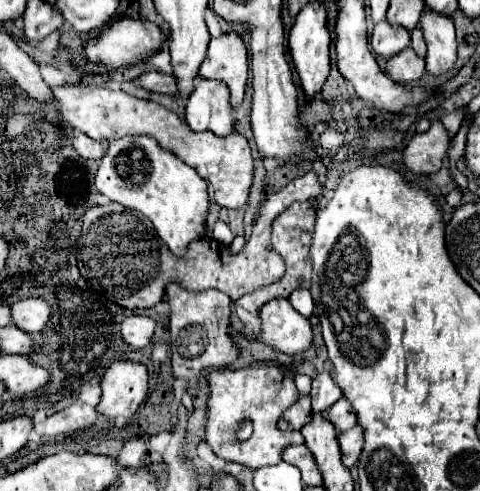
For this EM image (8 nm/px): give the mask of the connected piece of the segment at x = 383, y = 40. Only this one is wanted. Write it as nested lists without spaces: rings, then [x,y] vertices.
[[[381,21],[375,25],[373,35],[371,35],[371,47],[383,59],[389,59],[395,53],[401,53],[409,45],[411,41],[405,29],[393,29],[391,25],[387,25],[387,21]]]

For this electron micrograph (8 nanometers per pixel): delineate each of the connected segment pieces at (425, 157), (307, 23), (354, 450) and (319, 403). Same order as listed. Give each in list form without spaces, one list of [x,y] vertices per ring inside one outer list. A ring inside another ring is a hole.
[[[433,121],[427,133],[417,133],[407,143],[403,151],[403,163],[415,175],[437,173],[441,169],[443,159],[447,157],[449,145],[451,137],[443,129],[441,121]]]
[[[309,1],[299,17],[295,19],[295,25],[289,33],[289,53],[293,59],[293,67],[299,75],[299,83],[303,87],[305,99],[311,101],[323,87],[323,83],[329,77],[329,29],[327,29],[327,11],[323,7],[323,3],[317,1]]]
[[[355,425],[349,431],[339,433],[337,439],[339,439],[341,453],[343,453],[343,465],[351,467],[357,461],[361,447],[363,447],[363,429],[359,425]]]
[[[319,373],[313,379],[311,387],[311,399],[313,399],[313,413],[323,413],[327,411],[337,399],[343,397],[343,391],[335,385],[329,373]]]

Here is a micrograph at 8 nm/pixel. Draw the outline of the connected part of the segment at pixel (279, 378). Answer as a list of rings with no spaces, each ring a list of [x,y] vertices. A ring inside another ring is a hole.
[[[257,365],[243,369],[215,369],[209,373],[209,401],[207,401],[207,423],[205,423],[205,441],[213,453],[223,461],[233,461],[249,469],[259,469],[267,465],[277,465],[281,453],[287,445],[303,443],[299,431],[283,433],[275,429],[281,411],[295,403],[299,391],[293,383],[295,371],[279,369],[275,365]],[[243,421],[251,421],[253,433],[249,439],[241,441],[237,437],[237,427]]]

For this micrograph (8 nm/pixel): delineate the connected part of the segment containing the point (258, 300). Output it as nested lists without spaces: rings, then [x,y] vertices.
[[[295,201],[293,205],[289,205],[283,213],[277,215],[277,219],[273,221],[273,249],[281,251],[281,257],[285,259],[285,275],[261,289],[255,289],[255,293],[247,293],[241,299],[237,299],[239,305],[243,305],[247,311],[251,311],[253,315],[257,315],[259,305],[267,303],[271,297],[289,297],[289,293],[297,287],[309,289],[311,287],[311,257],[309,257],[309,247],[311,247],[311,237],[313,237],[313,227],[315,227],[315,211],[317,207],[311,205],[309,201]]]

